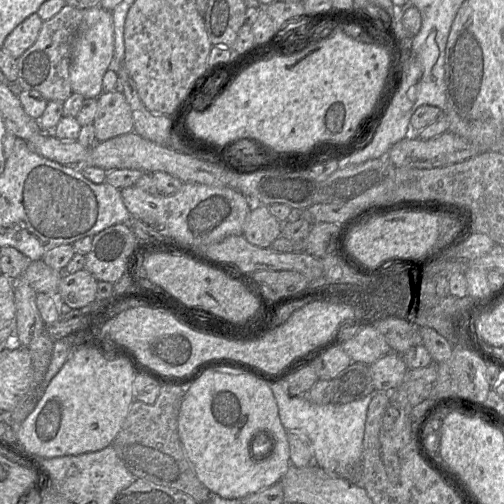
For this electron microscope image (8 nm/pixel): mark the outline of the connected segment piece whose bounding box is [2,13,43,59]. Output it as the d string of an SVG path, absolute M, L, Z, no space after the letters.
M37 13L31 14L8 34L2 48L15 59L19 58L36 41L42 22Z

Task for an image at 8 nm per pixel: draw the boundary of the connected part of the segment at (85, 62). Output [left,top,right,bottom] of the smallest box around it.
[69,5,114,98]

